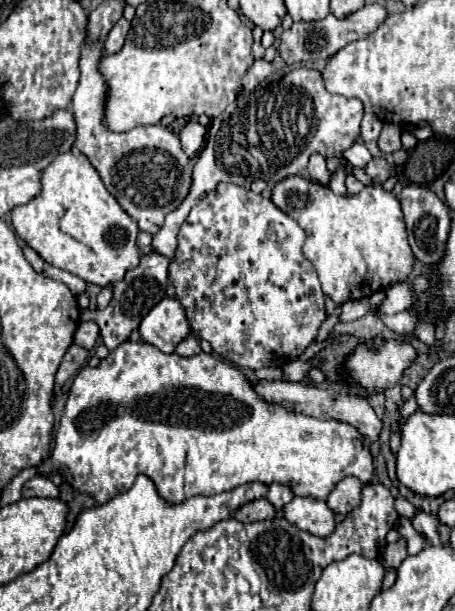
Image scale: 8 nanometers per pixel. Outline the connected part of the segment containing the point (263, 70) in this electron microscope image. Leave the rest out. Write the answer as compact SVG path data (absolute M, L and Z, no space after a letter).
M256 59L256 61L250 65L250 69L242 75L242 79L240 79L242 89L244 89L244 91L252 91L252 89L254 89L260 81L264 81L272 71L274 71L274 69L272 69L270 63L266 63L264 59Z

